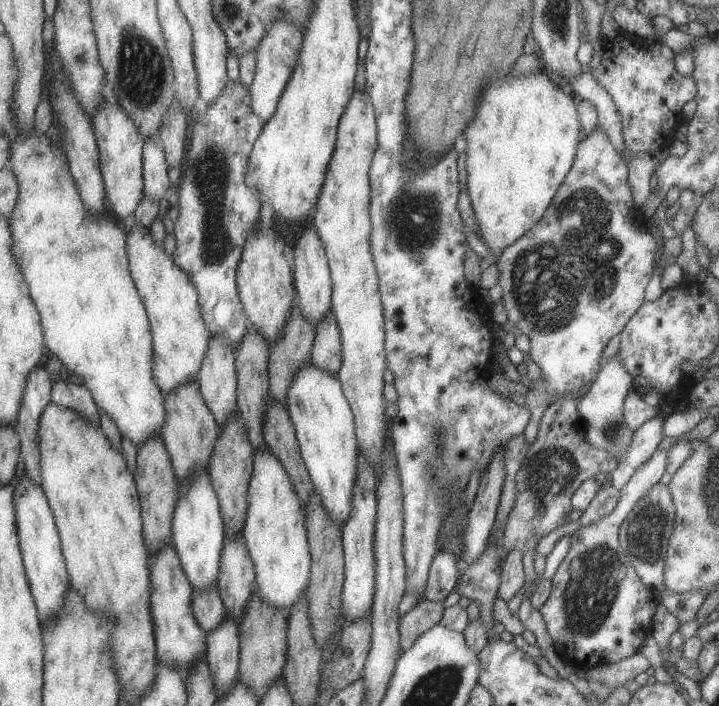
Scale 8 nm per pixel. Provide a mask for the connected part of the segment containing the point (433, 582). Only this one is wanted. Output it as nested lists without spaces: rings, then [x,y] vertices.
[[[437,552],[428,568],[428,577],[423,591],[425,601],[448,603],[454,596],[457,577],[462,566],[453,554]]]

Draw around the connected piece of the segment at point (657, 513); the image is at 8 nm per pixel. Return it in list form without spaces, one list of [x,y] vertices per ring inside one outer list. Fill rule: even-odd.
[[[657,482],[639,500],[635,500],[635,506],[619,527],[619,546],[627,562],[633,567],[643,586],[647,586],[652,592],[665,590],[663,571],[674,518],[675,510],[668,485]]]

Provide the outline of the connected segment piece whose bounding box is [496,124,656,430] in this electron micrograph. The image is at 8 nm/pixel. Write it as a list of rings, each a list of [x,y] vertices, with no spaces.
[[[595,124],[594,129],[589,135],[585,136],[577,144],[577,150],[575,150],[575,156],[573,158],[573,164],[569,168],[569,172],[565,174],[563,182],[557,188],[555,196],[549,202],[549,206],[545,208],[543,216],[533,224],[523,236],[519,236],[515,242],[511,242],[509,246],[505,247],[497,257],[496,268],[498,270],[498,284],[501,287],[501,297],[503,300],[502,306],[507,314],[507,319],[515,328],[517,333],[523,333],[530,340],[529,356],[531,360],[537,364],[541,370],[541,381],[534,382],[532,387],[529,387],[529,391],[524,394],[525,404],[528,408],[529,417],[531,414],[531,422],[527,424],[527,428],[531,430],[533,426],[537,426],[537,422],[540,421],[543,412],[549,406],[551,402],[551,396],[553,394],[563,393],[575,393],[586,383],[591,382],[596,377],[599,370],[599,358],[605,348],[605,344],[615,335],[619,334],[627,321],[641,304],[643,304],[643,290],[647,286],[647,282],[651,280],[651,272],[654,267],[654,254],[656,252],[655,239],[651,237],[648,227],[649,218],[647,218],[641,211],[638,211],[633,206],[633,196],[631,196],[631,188],[628,183],[628,170],[623,160],[619,156],[619,153],[615,148],[607,134],[599,128],[599,124]]]

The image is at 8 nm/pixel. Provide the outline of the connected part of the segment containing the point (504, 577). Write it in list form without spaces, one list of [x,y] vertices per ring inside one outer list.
[[[510,549],[504,556],[498,586],[498,599],[500,604],[506,603],[510,598],[515,596],[521,589],[521,586],[525,584],[521,557],[521,552],[517,552],[515,549]]]

